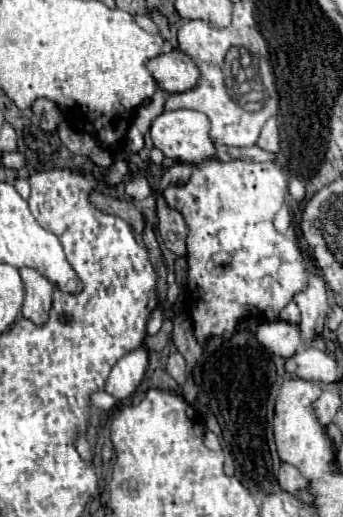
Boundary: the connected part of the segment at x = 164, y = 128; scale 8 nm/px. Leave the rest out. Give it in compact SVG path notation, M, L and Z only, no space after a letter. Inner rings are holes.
M179 109L179 111L165 111L161 113L153 125L151 125L151 139L157 149L163 151L165 157L175 159L185 165L201 165L207 161L215 159L215 143L209 135L209 117L201 111L189 111L189 109Z

